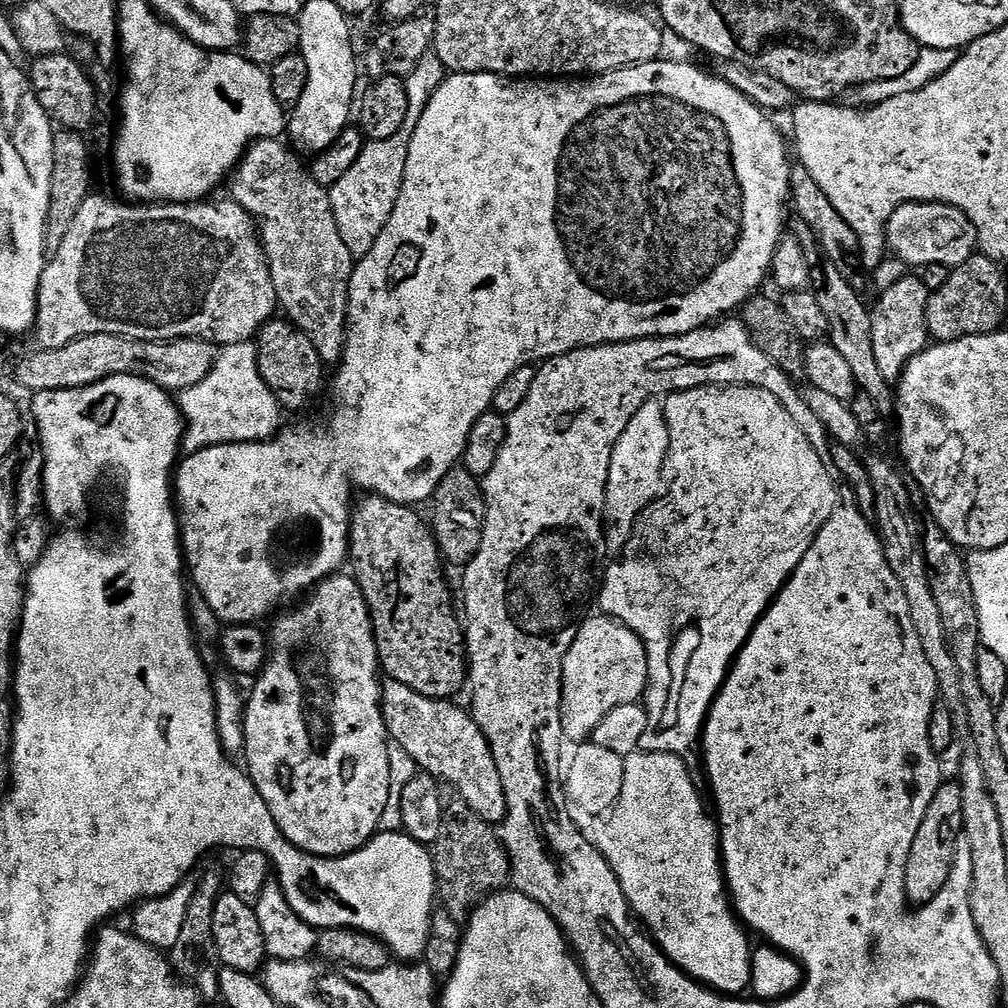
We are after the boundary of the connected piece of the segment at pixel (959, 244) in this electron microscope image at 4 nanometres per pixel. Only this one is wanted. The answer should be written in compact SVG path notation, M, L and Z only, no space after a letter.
M921 200L894 210L888 220L886 244L902 263L913 264L916 270L935 264L955 270L961 264L969 263L978 252L974 222L970 222L962 210L949 204L931 204Z

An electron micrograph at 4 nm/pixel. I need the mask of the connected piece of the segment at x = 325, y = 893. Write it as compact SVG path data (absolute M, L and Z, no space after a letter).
M404 830L383 832L372 837L357 852L344 856L315 856L295 846L287 849L275 861L274 868L280 877L288 904L301 920L317 930L325 928L354 928L383 940L393 957L400 962L416 962L425 955L428 940L432 937L434 914L432 907L438 900L438 877L433 853Z

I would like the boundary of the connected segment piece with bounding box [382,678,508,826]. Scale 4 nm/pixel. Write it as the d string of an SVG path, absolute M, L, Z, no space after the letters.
M395 678L387 679L382 688L389 737L400 745L403 753L408 754L421 771L454 784L476 816L493 826L502 823L508 815L502 775L489 742L469 709L448 698L424 696Z

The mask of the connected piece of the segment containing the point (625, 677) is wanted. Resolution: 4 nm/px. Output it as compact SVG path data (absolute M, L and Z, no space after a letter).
M589 615L580 624L578 636L563 664L563 730L576 738L591 737L592 731L612 710L641 699L647 680L647 650L641 637L611 616Z

